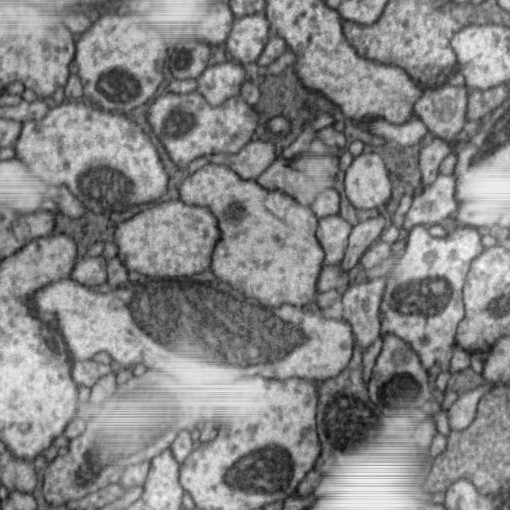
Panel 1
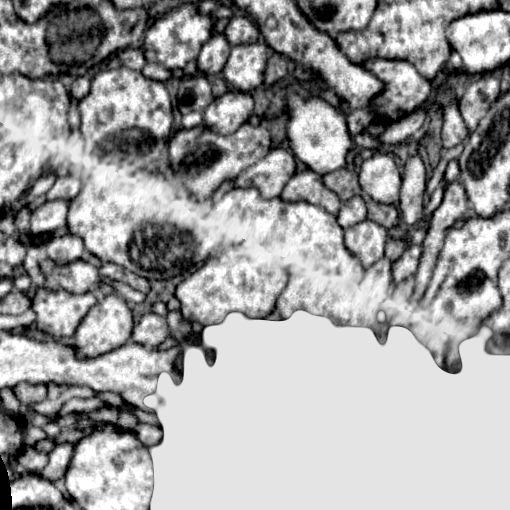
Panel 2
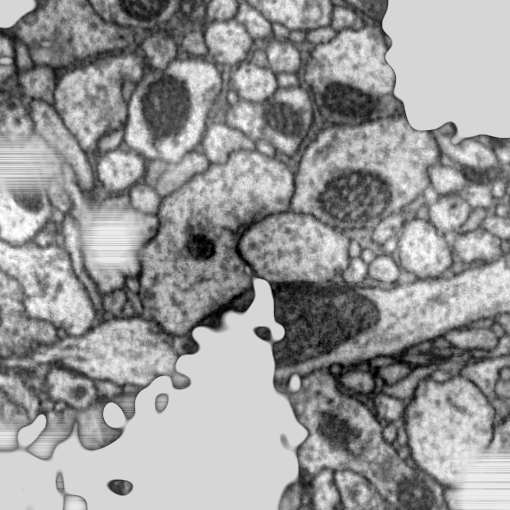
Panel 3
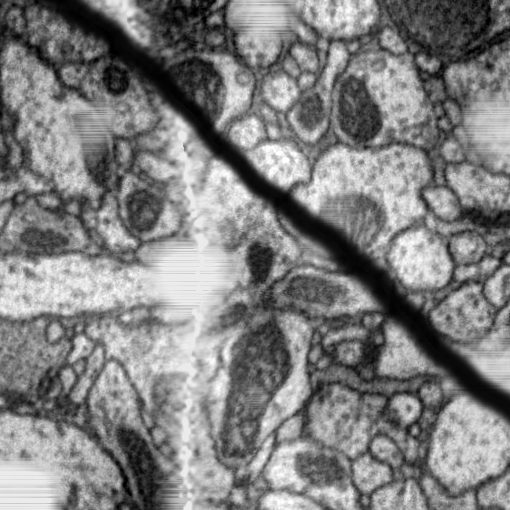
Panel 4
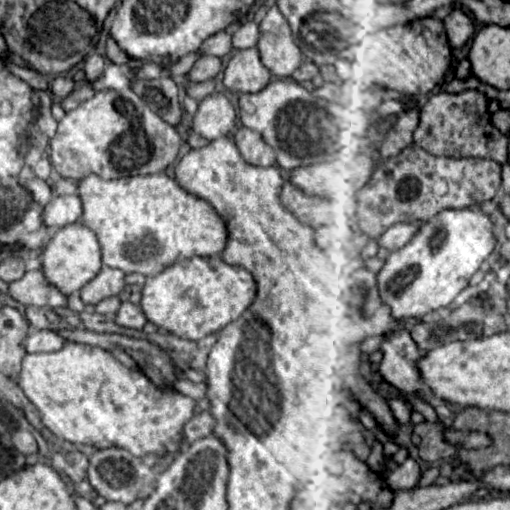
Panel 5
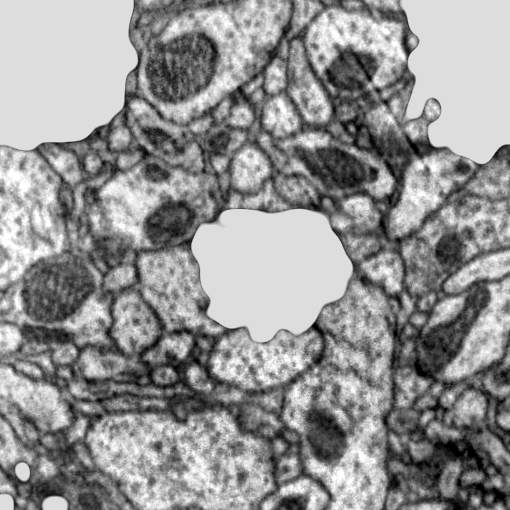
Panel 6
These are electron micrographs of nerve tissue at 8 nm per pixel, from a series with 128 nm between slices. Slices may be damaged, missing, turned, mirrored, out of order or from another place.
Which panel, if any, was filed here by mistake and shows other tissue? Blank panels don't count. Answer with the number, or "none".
none

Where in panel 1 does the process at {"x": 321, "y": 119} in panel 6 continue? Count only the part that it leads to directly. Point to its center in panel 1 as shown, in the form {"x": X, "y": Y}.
{"x": 247, "y": 0}

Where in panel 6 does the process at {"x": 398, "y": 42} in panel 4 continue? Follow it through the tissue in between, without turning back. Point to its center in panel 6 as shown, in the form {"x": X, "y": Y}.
{"x": 120, "y": 139}

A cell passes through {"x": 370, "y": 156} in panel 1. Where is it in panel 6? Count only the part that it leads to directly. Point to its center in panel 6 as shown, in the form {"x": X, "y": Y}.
{"x": 357, "y": 214}

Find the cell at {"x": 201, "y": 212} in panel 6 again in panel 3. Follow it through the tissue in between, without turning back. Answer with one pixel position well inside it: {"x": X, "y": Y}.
{"x": 354, "y": 78}

